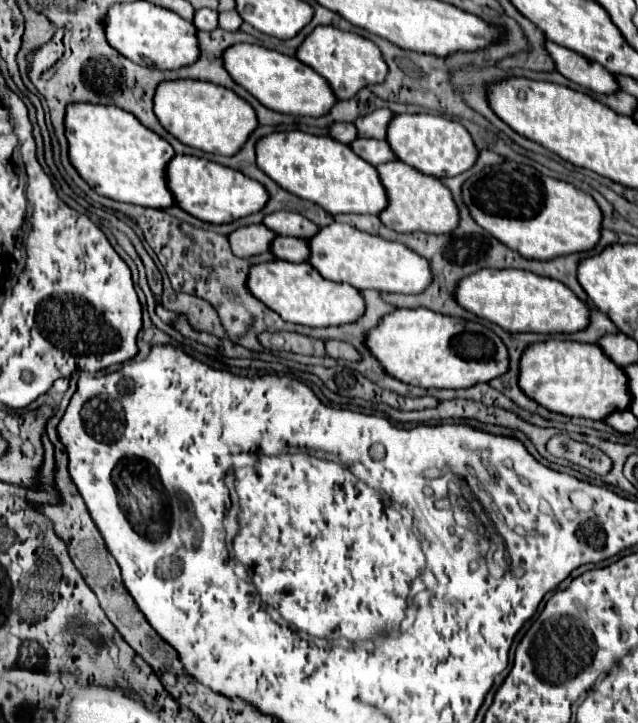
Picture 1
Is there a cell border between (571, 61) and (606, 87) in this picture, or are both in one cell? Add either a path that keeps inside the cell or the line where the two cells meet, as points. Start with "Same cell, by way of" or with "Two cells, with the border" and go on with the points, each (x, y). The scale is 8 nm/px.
Same cell, by way of (585, 73)

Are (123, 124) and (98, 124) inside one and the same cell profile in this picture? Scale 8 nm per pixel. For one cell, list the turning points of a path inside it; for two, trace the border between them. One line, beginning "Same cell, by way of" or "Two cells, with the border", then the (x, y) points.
Same cell, by way of (111, 124)

